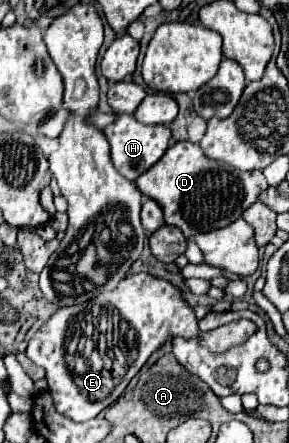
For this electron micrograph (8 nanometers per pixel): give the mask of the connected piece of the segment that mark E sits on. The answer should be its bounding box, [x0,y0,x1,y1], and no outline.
[26,273,256,421]

